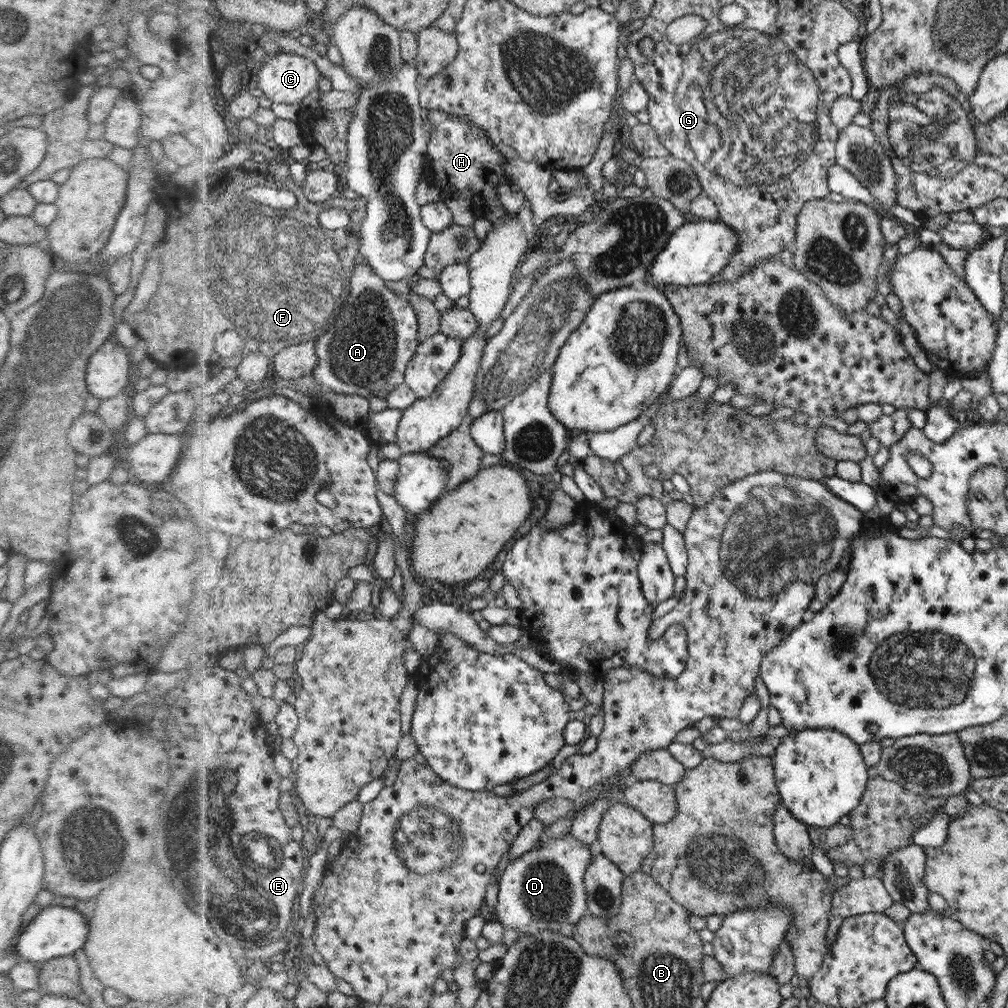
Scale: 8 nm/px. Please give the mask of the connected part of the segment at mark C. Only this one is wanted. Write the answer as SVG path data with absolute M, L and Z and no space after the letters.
M280 52L259 72L258 87L274 103L296 104L318 90L320 67L306 56Z

